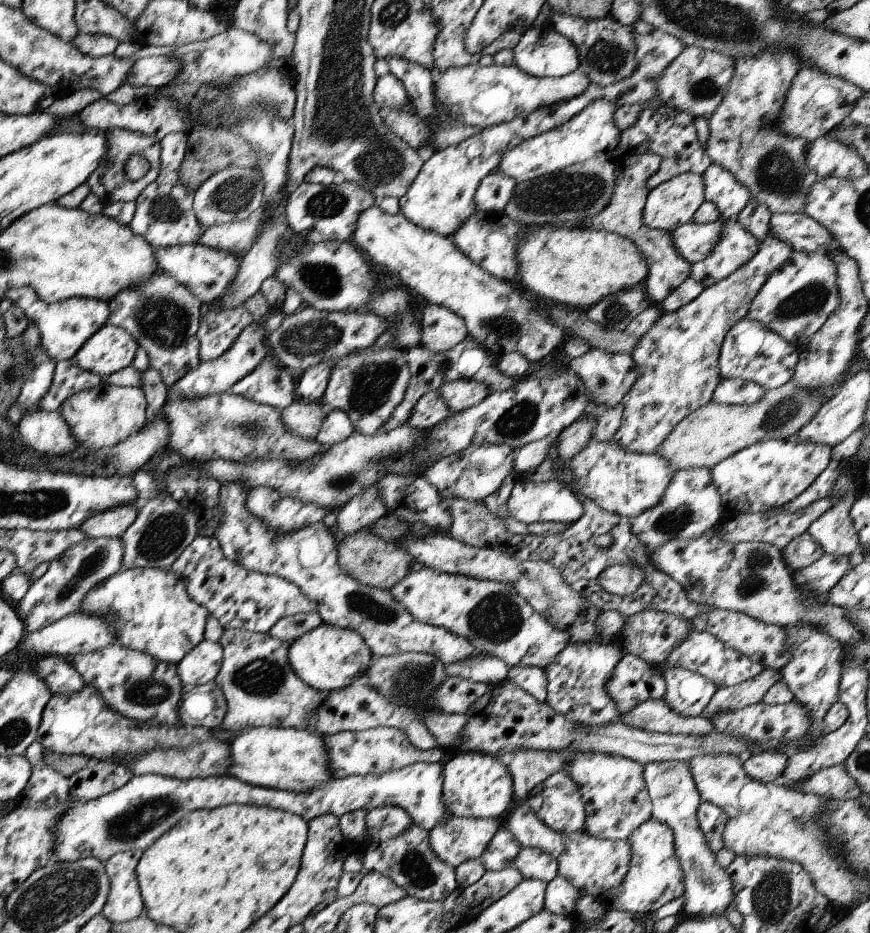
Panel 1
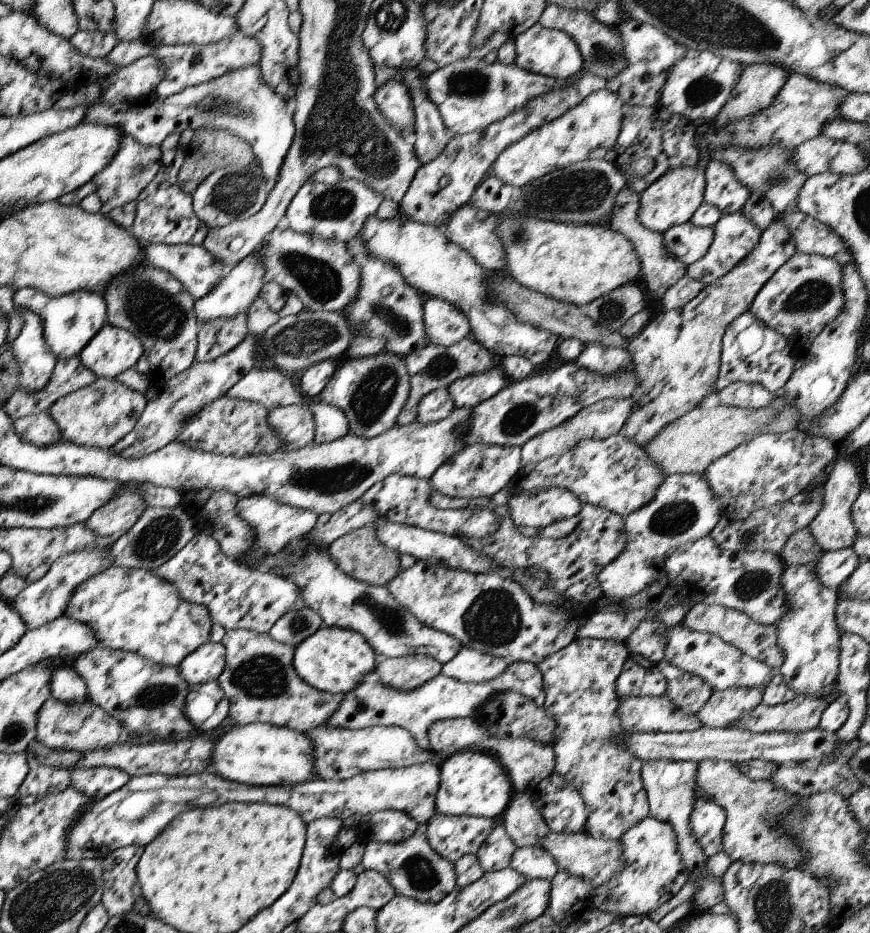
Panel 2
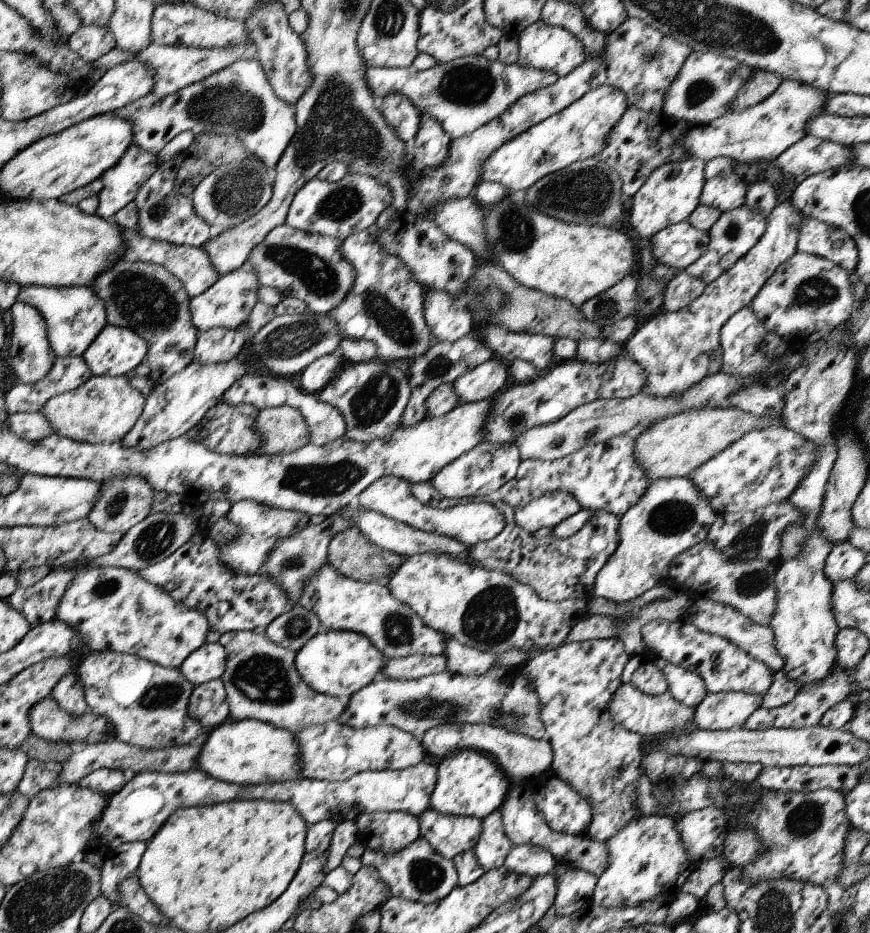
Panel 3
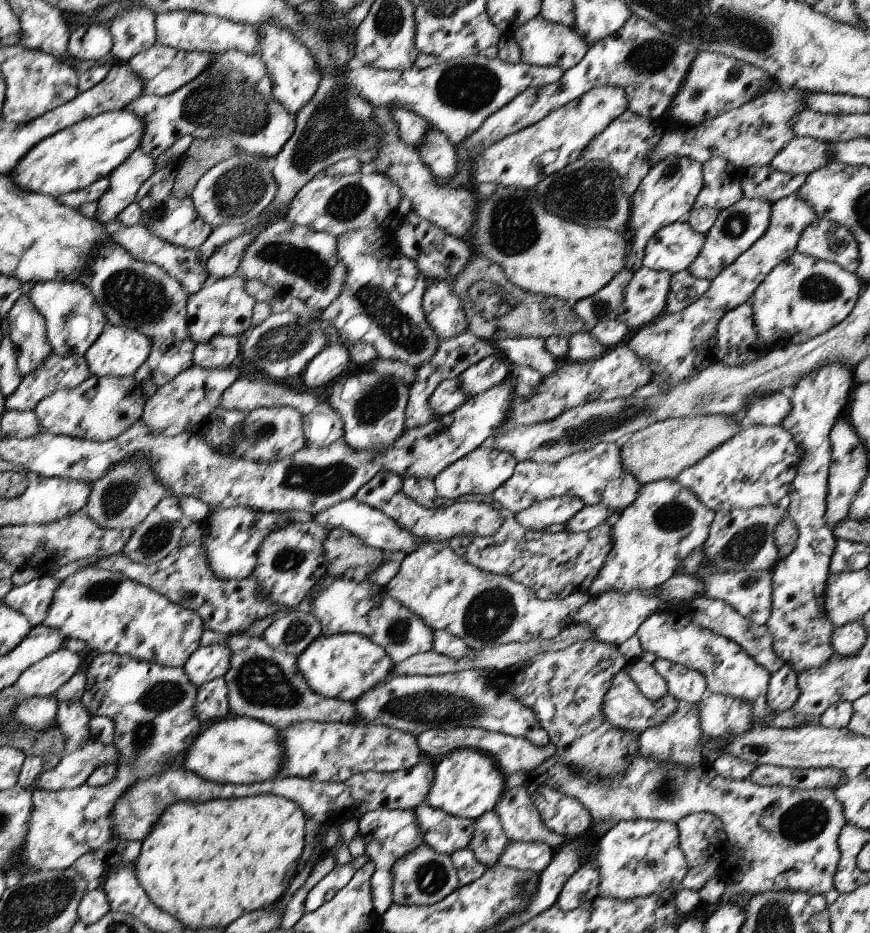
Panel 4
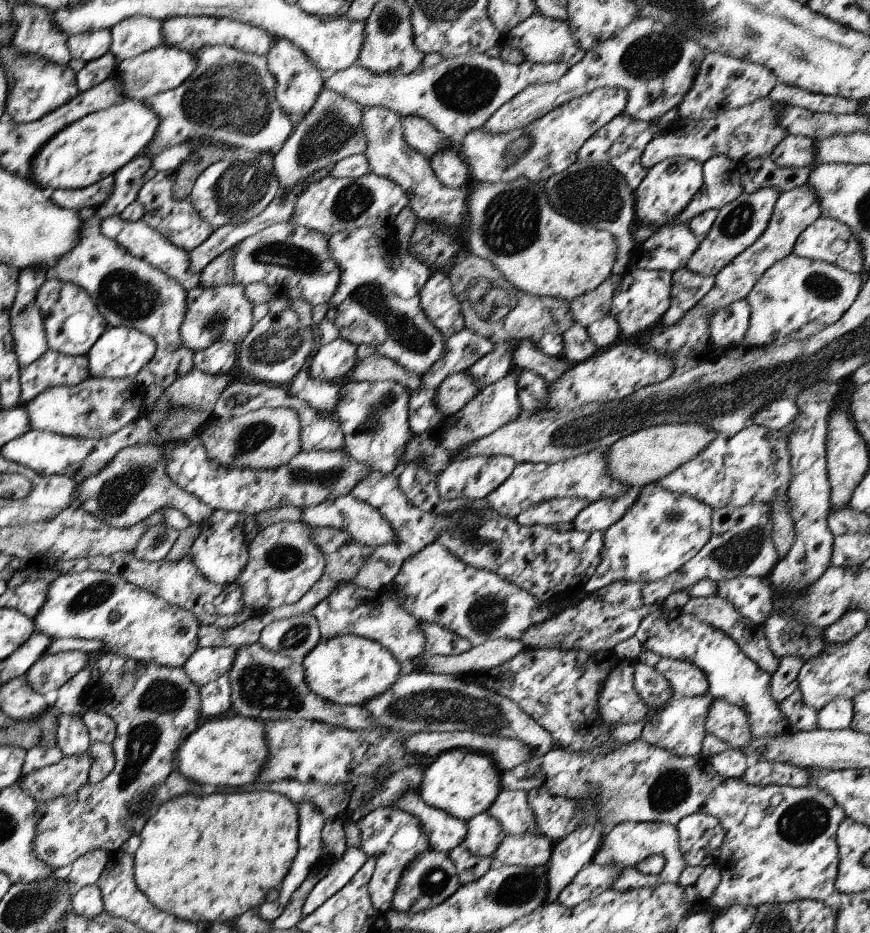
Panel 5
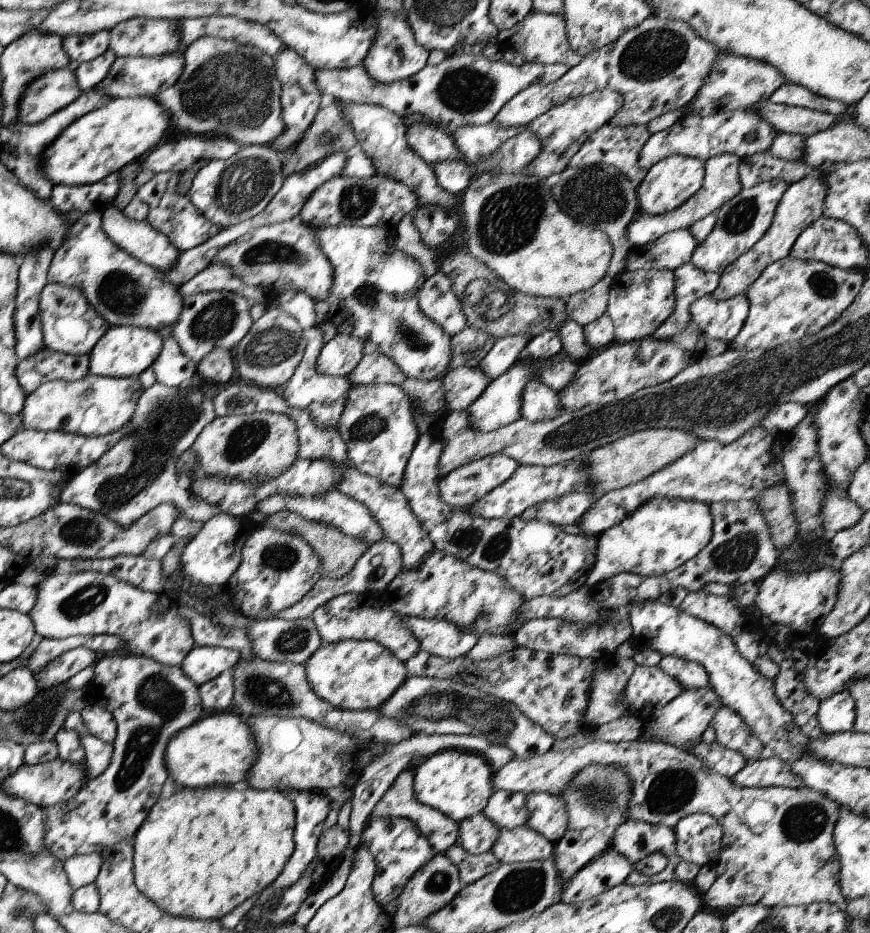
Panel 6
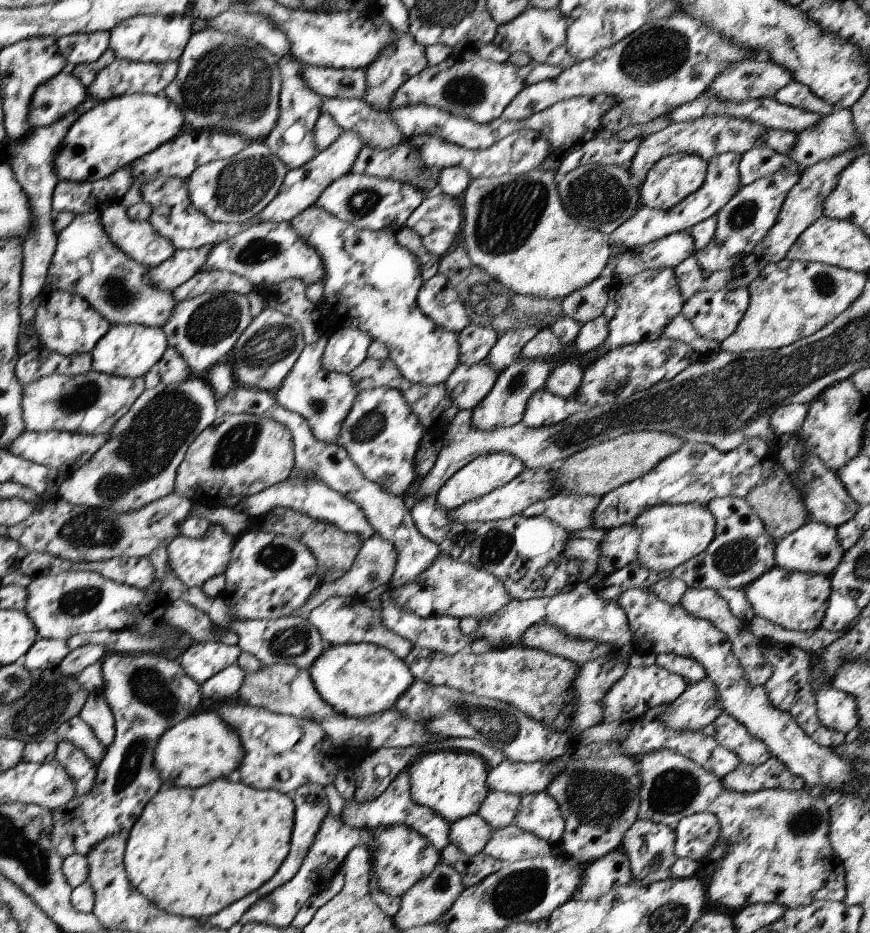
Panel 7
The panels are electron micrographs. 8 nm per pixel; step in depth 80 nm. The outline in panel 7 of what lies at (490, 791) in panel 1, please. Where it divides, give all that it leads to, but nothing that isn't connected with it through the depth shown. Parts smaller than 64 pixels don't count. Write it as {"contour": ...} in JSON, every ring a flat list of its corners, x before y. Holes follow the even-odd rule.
{"contour":[[440,750,419,754,408,766,411,800,434,810,448,823,475,814,488,793,486,787,487,766,484,760,473,753]]}

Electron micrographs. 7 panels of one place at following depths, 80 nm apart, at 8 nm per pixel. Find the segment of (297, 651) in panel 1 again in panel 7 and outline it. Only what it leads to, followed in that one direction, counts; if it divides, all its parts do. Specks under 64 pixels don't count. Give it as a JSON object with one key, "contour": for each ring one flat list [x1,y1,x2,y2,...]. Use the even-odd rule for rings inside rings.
{"contour":[[371,643,325,647,307,670,317,694,336,712,369,717,389,710,414,679,403,659]]}

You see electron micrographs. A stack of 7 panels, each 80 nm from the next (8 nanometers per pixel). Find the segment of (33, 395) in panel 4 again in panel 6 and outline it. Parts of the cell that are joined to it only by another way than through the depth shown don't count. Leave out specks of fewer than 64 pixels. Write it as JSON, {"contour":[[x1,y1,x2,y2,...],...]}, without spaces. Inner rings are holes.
{"contour":[[41,348,15,367,19,386,26,396,47,381,75,382,88,373,88,355,66,355]]}

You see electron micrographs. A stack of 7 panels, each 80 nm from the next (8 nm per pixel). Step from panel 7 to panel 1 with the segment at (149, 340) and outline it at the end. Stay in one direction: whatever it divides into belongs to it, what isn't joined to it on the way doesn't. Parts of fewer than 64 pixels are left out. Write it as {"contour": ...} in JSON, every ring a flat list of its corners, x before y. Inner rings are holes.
{"contour":[[105,323,70,358,79,369,102,378,125,368,138,347,136,340,121,327]]}

